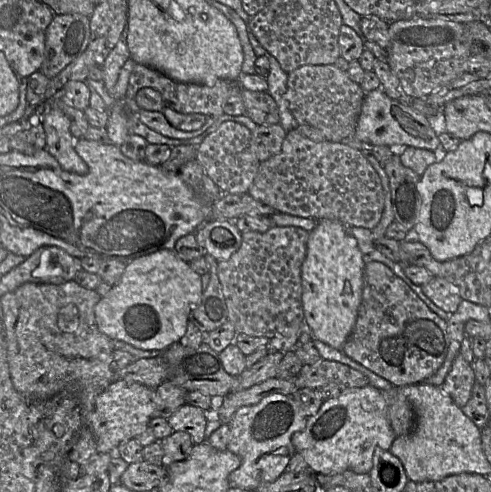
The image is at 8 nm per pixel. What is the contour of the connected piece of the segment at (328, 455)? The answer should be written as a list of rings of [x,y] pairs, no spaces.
[[[368,384],[324,401],[317,413],[307,418],[305,428],[293,434],[292,444],[313,474],[332,475],[347,470],[369,474],[375,449],[390,451],[395,438],[383,393]]]

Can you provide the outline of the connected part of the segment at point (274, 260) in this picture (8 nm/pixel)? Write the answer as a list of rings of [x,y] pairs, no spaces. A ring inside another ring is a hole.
[[[272,226],[266,232],[242,233],[240,248],[227,260],[218,262],[218,278],[230,320],[237,334],[267,339],[295,333],[304,321],[302,305],[302,264],[307,253],[310,232],[295,226]]]

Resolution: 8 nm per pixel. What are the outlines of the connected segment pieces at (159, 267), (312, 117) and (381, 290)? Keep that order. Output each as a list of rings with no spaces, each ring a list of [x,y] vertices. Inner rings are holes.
[[[158,250],[128,261],[120,280],[94,307],[98,329],[114,341],[123,341],[142,350],[164,351],[185,335],[190,315],[202,297],[201,275],[193,271],[174,250]]]
[[[334,64],[304,65],[288,73],[286,99],[293,117],[300,125],[308,125],[322,131],[326,140],[330,142],[341,142],[354,135],[365,95],[360,84],[352,81],[346,71]]]
[[[372,261],[364,268],[364,287],[354,328],[345,342],[342,352],[389,381],[395,387],[424,382],[442,366],[449,347],[448,325],[434,313],[415,292],[389,267]]]

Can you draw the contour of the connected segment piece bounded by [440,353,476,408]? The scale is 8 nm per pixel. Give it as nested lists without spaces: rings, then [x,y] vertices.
[[[459,353],[440,388],[462,408],[470,399],[475,383],[473,364],[469,364]]]

